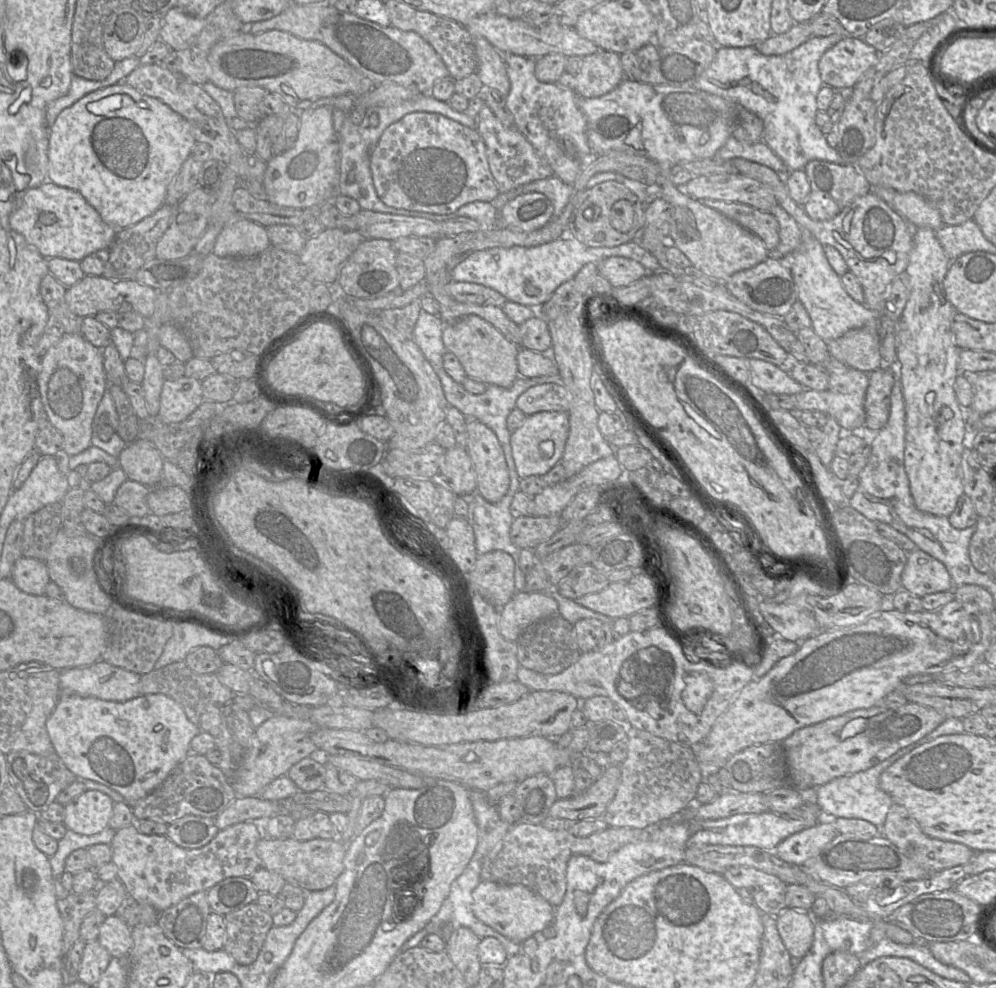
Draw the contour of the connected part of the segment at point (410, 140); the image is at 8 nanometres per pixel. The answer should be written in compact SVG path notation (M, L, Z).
M412 112L389 125L371 151L370 169L379 199L398 209L444 215L470 202L492 202L500 193L478 131L434 112Z

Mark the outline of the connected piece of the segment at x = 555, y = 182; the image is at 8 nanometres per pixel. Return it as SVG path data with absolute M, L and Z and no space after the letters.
M557 176L535 180L510 190L510 193L523 190L524 193L539 192L548 197L553 205L552 218L558 217L574 194L573 185L564 183Z

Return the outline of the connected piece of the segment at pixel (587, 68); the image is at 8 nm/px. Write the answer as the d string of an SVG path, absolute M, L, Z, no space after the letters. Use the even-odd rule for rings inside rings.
M599 50L583 57L582 66L575 78L575 92L579 98L594 98L615 89L626 75L619 54Z

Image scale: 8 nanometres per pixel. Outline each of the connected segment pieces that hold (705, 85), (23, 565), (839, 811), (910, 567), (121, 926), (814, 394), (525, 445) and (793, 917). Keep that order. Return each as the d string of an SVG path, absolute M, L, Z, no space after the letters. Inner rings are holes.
M833 34L824 37L811 37L790 52L794 63L794 72L787 68L783 55L763 55L756 47L719 47L711 64L702 72L695 81L696 89L720 96L731 102L743 106L756 114L764 126L761 141L747 144L730 136L725 144L713 156L714 159L733 160L743 158L767 166L777 173L787 174L798 169L803 169L811 160L824 160L836 164L844 164L836 148L829 146L824 135L816 123L817 95L823 82L821 80L818 63L822 55L847 34Z
M21 556L14 564L11 580L23 592L44 595L50 577L44 561Z
M947 717L936 729L920 740L897 751L894 755L875 765L874 767L855 774L846 775L833 779L832 781L805 791L799 791L807 805L818 805L827 818L849 818L862 819L874 824L878 830L878 836L884 836L884 824L887 814L894 803L891 796L883 791L879 785L881 774L898 759L910 753L919 746L928 743L942 735L964 733L962 719Z
M908 552L901 575L902 589L922 598L927 594L953 591L954 585L945 565L926 552Z
M119 915L105 918L97 940L112 957L127 957L133 946L131 927Z
M836 367L828 372L828 387L823 391L804 388L796 394L795 413L815 410L833 417L838 424L852 433L863 433L865 424L864 401L869 385L869 374L851 367Z
M541 411L526 416L522 424L511 433L512 455L520 479L531 475L544 476L561 461L569 429L568 412Z
M788 907L775 918L778 932L787 950L795 961L800 960L812 946L816 920L809 911Z

